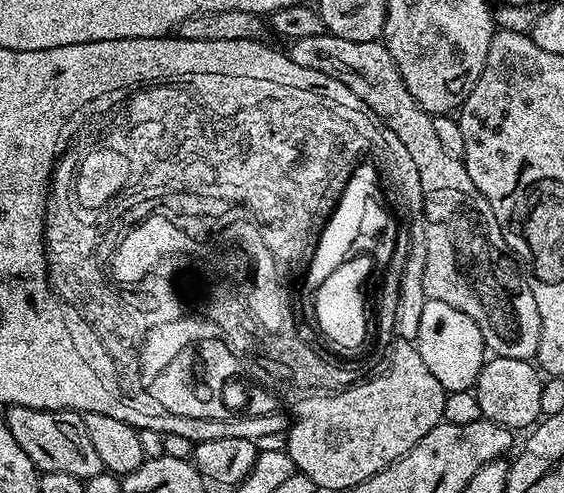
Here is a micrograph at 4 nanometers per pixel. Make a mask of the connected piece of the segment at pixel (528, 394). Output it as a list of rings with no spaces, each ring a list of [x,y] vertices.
[[[491,355],[482,365],[472,396],[478,399],[481,419],[491,420],[511,430],[530,430],[539,423],[542,416],[540,394],[543,383],[539,369],[531,361]]]

